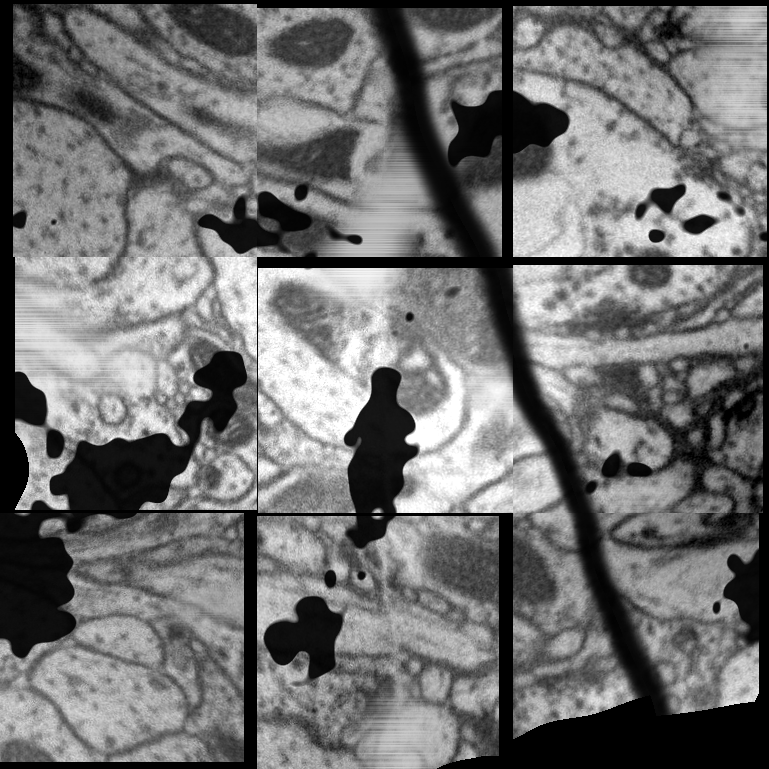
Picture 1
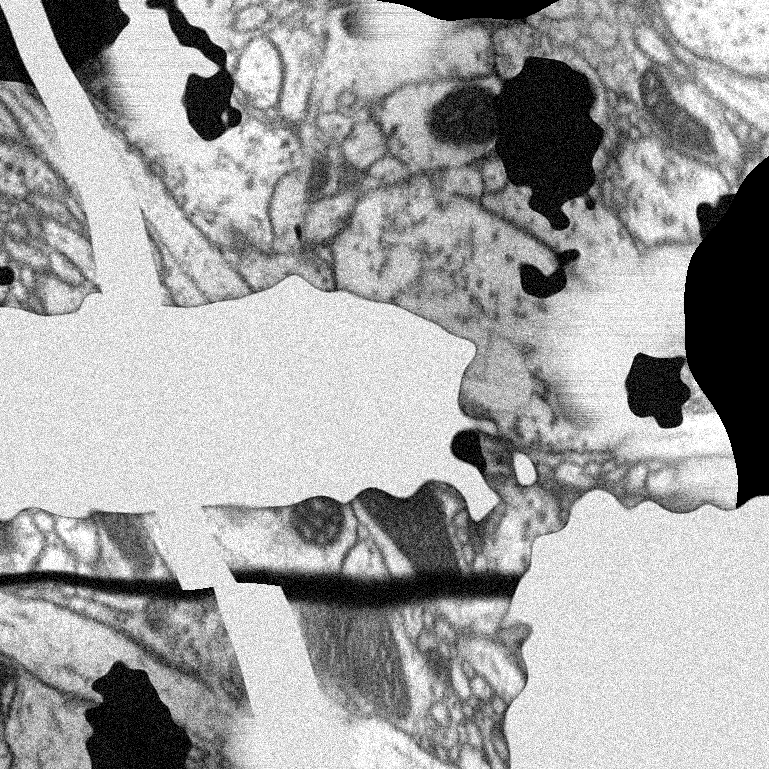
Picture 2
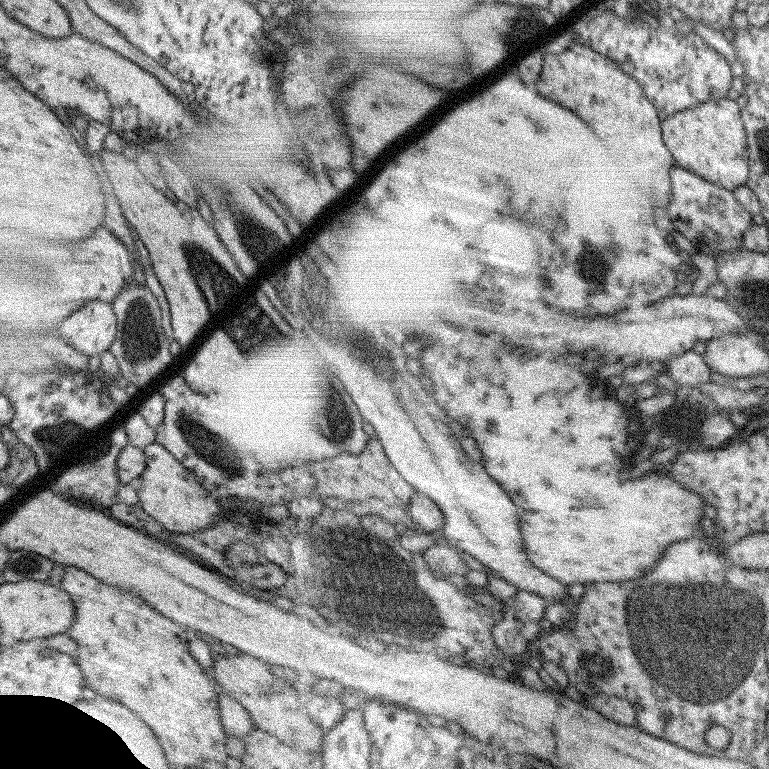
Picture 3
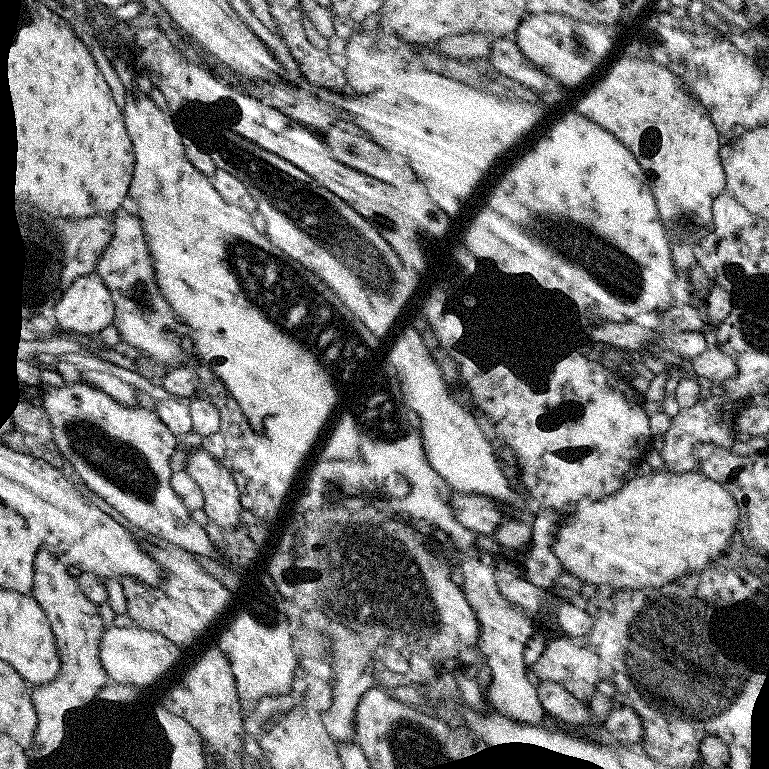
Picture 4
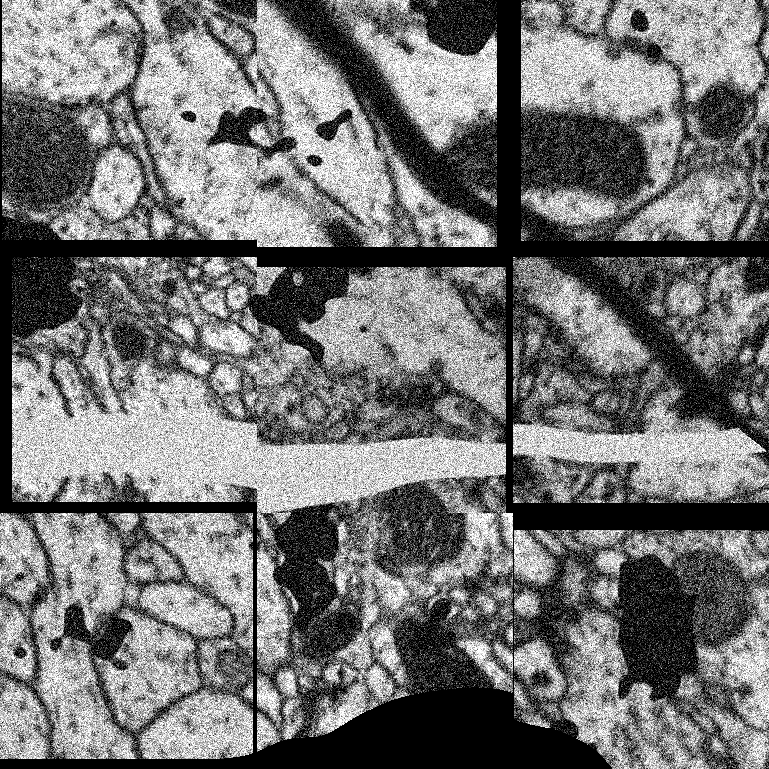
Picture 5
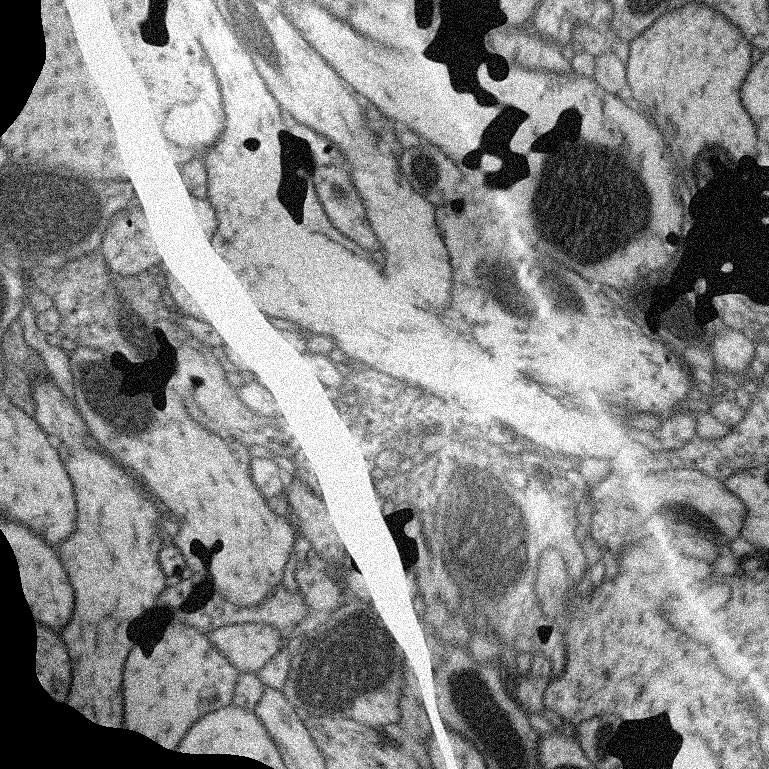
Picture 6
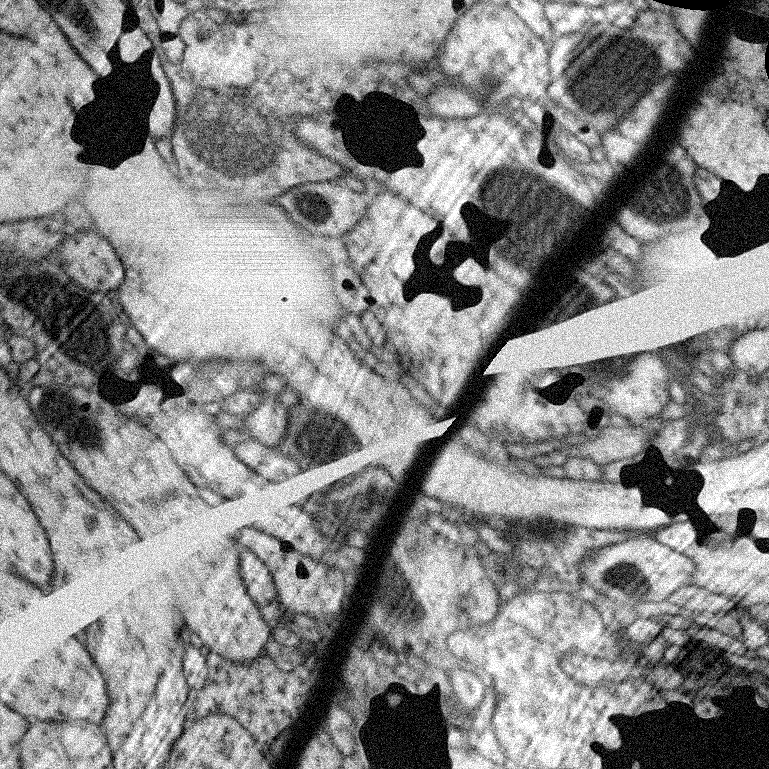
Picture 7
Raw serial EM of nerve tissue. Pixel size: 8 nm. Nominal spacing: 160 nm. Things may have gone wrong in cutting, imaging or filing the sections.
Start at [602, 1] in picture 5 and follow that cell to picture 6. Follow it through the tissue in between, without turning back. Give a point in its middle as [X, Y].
[608, 70]

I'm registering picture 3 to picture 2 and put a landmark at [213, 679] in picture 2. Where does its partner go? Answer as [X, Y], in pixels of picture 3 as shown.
[298, 603]

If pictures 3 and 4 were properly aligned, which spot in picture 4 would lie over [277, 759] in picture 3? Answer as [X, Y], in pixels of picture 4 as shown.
[290, 747]

